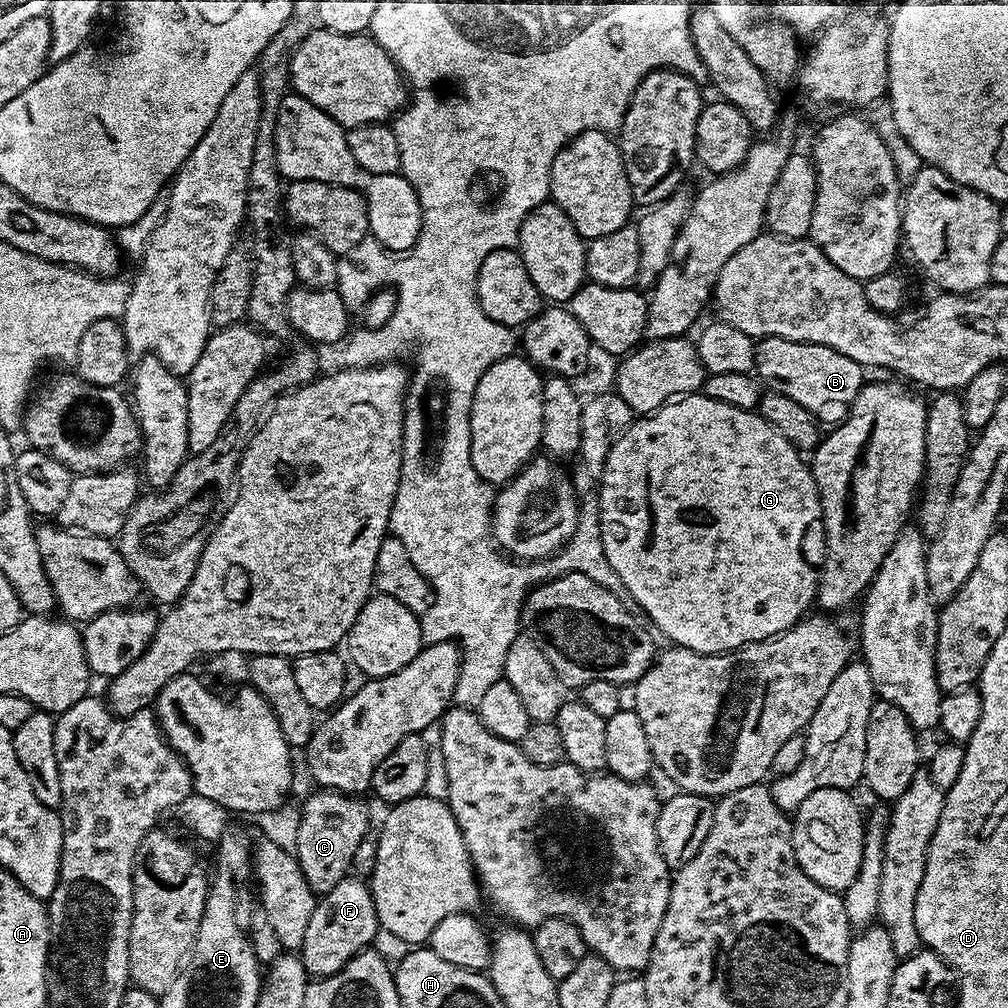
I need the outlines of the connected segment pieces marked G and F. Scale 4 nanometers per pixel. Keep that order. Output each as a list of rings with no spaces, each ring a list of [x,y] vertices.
[[[703,394],[679,397],[654,413],[641,415],[616,439],[606,458],[604,474],[599,477],[598,484],[602,546],[606,546],[606,558],[610,558],[610,566],[614,566],[614,574],[622,578],[626,590],[634,594],[638,606],[646,610],[649,621],[653,625],[656,623],[672,639],[669,641],[673,645],[695,652],[733,652],[744,644],[779,636],[790,626],[805,619],[809,611],[807,608],[813,607],[818,572],[804,561],[804,556],[800,553],[800,539],[804,536],[804,530],[811,526],[812,520],[821,519],[820,495],[805,457],[755,411],[747,412],[726,406],[726,402],[714,402],[714,398]]]
[[[355,874],[345,876],[334,890],[323,893],[322,898],[317,899],[316,909],[310,914],[310,922],[306,922],[304,941],[298,949],[300,961],[304,963],[304,969],[308,971],[309,977],[323,978],[341,972],[343,968],[349,967],[359,957],[360,953],[369,947],[368,944],[378,933],[378,921],[376,918],[376,907],[372,897],[372,889],[361,877]]]

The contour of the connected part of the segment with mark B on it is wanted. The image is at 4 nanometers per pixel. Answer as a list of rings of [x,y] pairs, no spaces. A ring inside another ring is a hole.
[[[766,337],[756,344],[754,372],[771,391],[786,394],[786,398],[794,398],[794,402],[806,406],[806,410],[810,410],[810,414],[814,414],[817,421],[824,426],[835,426],[848,417],[849,408],[866,383],[866,377],[864,377],[866,369],[863,364],[854,362],[854,358],[846,358],[846,354],[838,354],[838,350],[830,350],[830,346],[788,341],[782,337]]]

